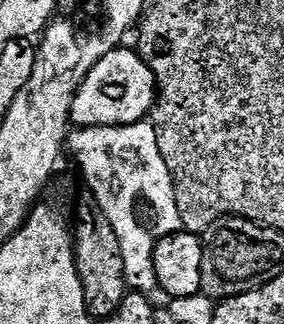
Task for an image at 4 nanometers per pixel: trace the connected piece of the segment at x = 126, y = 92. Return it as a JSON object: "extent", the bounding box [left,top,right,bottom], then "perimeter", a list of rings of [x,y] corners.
{"extent":[69,49,156,127],"perimeter":[[[126,49],[105,54],[74,93],[69,121],[75,127],[128,126],[141,123],[153,111],[156,101],[154,73],[139,54]]]}

